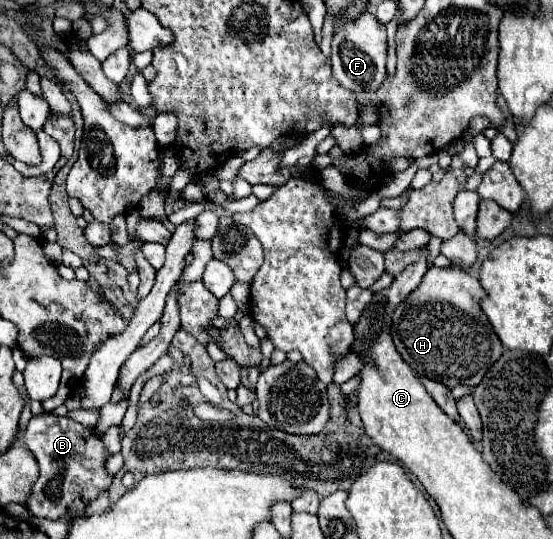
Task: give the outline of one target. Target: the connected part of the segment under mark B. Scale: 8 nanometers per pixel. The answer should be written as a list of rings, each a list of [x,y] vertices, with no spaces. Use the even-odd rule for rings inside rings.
[[[44,413],[34,415],[24,429],[18,429],[18,435],[24,439],[24,445],[32,455],[36,457],[40,465],[40,477],[32,487],[30,501],[26,507],[36,517],[62,517],[66,513],[72,513],[74,517],[84,515],[86,505],[98,497],[100,491],[108,489],[112,483],[112,477],[106,473],[104,463],[106,455],[102,451],[102,441],[98,435],[92,433],[90,427],[84,427],[80,423],[74,423],[70,417]],[[100,445],[100,459],[98,459],[98,447]]]

